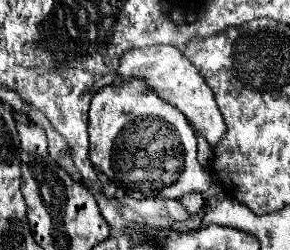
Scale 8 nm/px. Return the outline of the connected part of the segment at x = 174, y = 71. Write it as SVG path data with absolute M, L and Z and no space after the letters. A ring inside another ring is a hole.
M150 46L150 48L130 50L122 56L118 74L122 80L130 80L130 78L146 80L146 84L150 88L154 88L160 98L178 106L178 110L182 110L182 114L186 114L186 118L194 126L194 130L204 134L212 148L226 132L224 118L214 102L212 90L208 88L208 84L204 82L204 78L196 70L196 66L190 60L186 60L178 48L174 48L174 46Z

